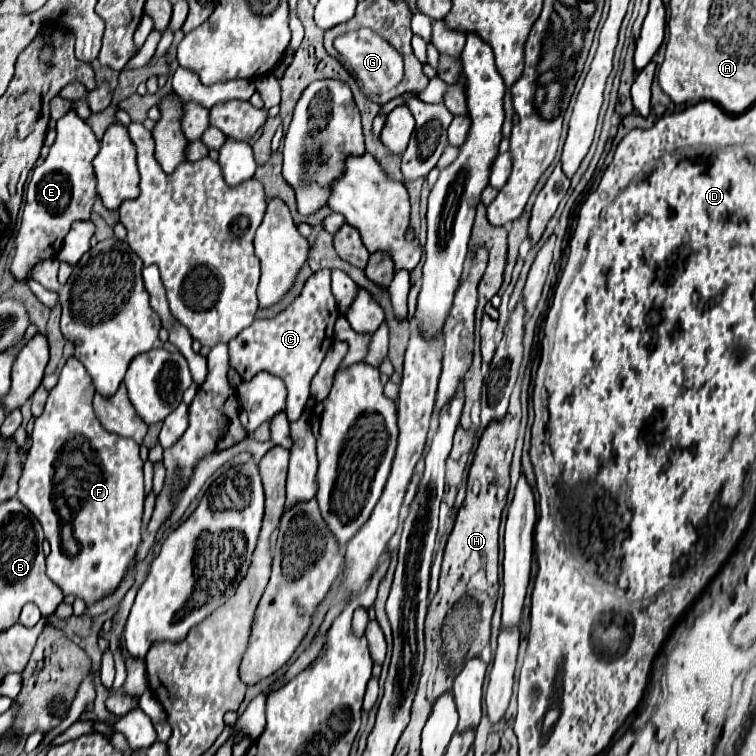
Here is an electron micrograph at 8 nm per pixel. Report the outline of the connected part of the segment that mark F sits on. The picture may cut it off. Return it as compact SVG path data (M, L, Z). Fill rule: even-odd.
M68 357L64 367L59 375L58 383L56 387L50 391L48 395L48 401L46 401L46 407L42 411L40 417L36 417L34 421L34 431L32 431L32 447L30 451L26 453L26 463L24 463L24 469L22 469L22 475L20 475L20 481L18 481L18 493L16 497L34 513L34 517L42 523L42 529L44 529L44 537L48 539L50 543L50 555L46 557L46 575L62 589L64 595L74 595L74 597L80 597L84 599L88 605L110 595L122 581L128 565L132 563L134 555L136 555L136 549L140 545L140 523L142 523L142 509L144 509L144 477L142 477L142 459L138 455L138 445L134 439L128 439L128 437L122 437L122 435L116 435L116 433L110 433L102 427L102 423L98 421L98 417L94 415L94 409L92 409L92 397L94 397L94 385L92 385L92 379L88 375L84 365L72 357Z

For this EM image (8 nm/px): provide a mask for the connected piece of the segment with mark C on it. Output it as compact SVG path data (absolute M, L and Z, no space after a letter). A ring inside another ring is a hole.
M320 269L308 277L302 293L278 315L270 319L254 319L250 327L240 331L230 343L230 365L242 379L250 379L258 371L268 371L286 383L286 415L288 421L296 421L310 395L310 381L316 375L328 347L332 347L334 321L340 315L338 303L330 291L330 271Z

